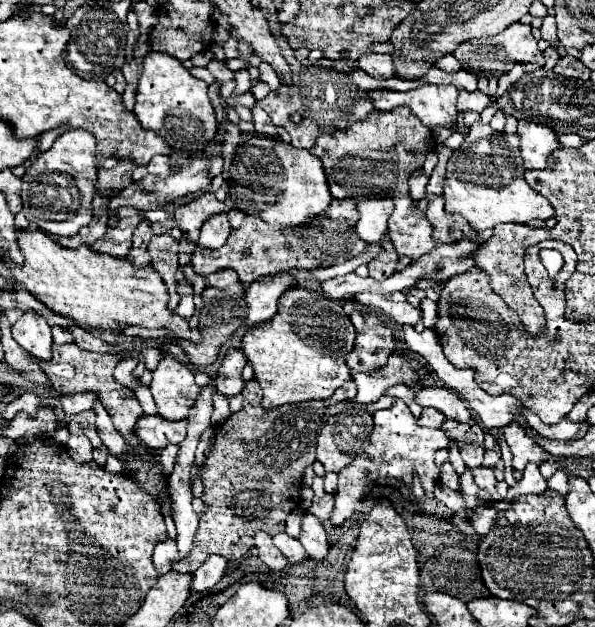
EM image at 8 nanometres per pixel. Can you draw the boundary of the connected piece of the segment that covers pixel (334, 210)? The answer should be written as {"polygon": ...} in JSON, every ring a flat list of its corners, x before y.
{"polygon":[[345,198,345,200,333,200,331,206,327,208,327,212,323,212,325,216,318,216,317,218,341,218,341,220,357,220,357,200,355,198]]}

